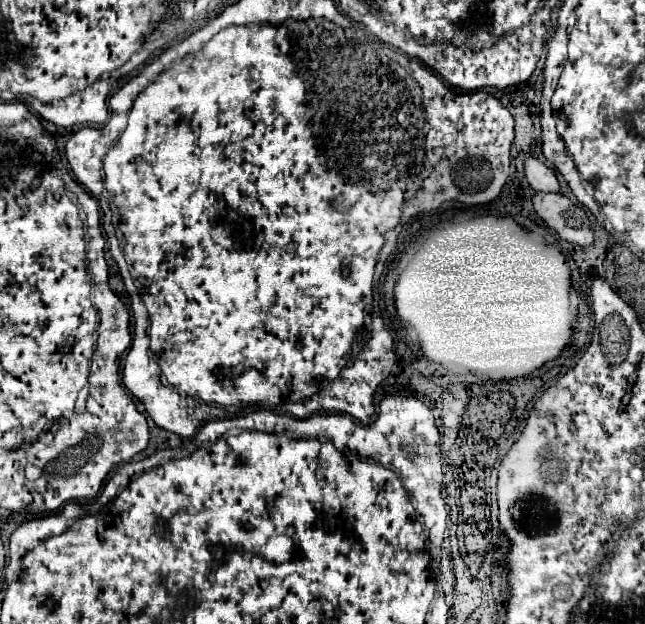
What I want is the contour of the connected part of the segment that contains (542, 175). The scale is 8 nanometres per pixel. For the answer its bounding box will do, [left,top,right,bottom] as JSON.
[525,156,559,192]

